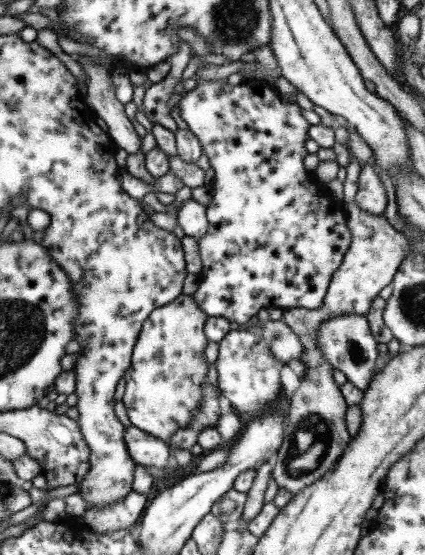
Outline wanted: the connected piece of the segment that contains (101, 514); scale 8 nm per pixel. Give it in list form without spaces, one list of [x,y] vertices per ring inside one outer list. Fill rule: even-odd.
[[[132,490],[128,496],[114,504],[109,504],[102,509],[86,510],[82,521],[98,535],[106,535],[106,532],[122,529],[130,530],[140,521],[145,512],[146,504],[148,504],[146,494]]]

